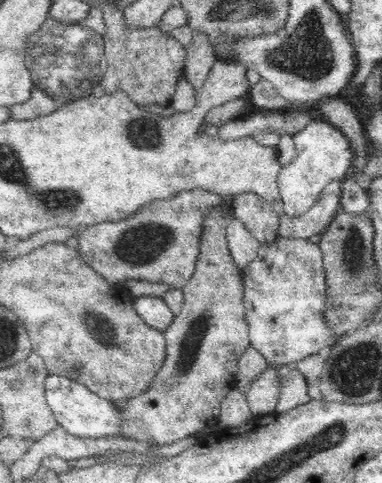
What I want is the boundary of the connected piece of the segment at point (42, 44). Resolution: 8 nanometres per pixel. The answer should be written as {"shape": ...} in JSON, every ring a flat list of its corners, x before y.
{"shape":[[49,17,41,27,28,39,26,63,31,71,33,86,55,99,57,105,72,102,74,99,92,95,92,88,98,84,106,69,106,56,103,52,103,41,100,34,93,32,82,22,65,24]]}

